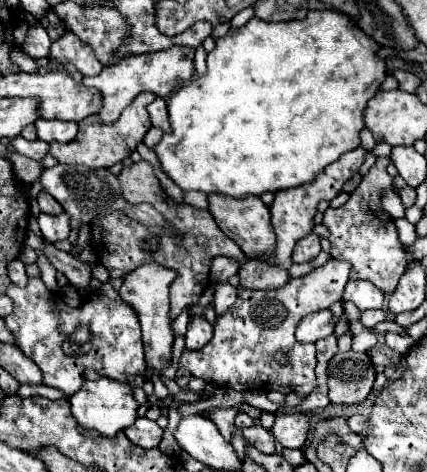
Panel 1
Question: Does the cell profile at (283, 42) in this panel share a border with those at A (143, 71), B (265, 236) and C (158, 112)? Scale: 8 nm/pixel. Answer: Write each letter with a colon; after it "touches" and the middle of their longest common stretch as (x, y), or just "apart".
A: touches (182, 84)
B: touches (233, 197)
C: touches (168, 120)

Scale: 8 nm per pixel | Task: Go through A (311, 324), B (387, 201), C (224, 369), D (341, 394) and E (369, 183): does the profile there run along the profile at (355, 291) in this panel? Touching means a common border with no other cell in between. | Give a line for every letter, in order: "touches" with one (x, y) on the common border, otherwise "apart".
A: apart
B: apart
C: touches (344, 288)
D: apart
E: touches (372, 283)

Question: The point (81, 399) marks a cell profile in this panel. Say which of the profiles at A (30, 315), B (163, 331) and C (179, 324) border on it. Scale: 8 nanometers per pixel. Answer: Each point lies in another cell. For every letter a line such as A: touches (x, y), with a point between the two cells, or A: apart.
A: touches (97, 379)
B: apart
C: apart

